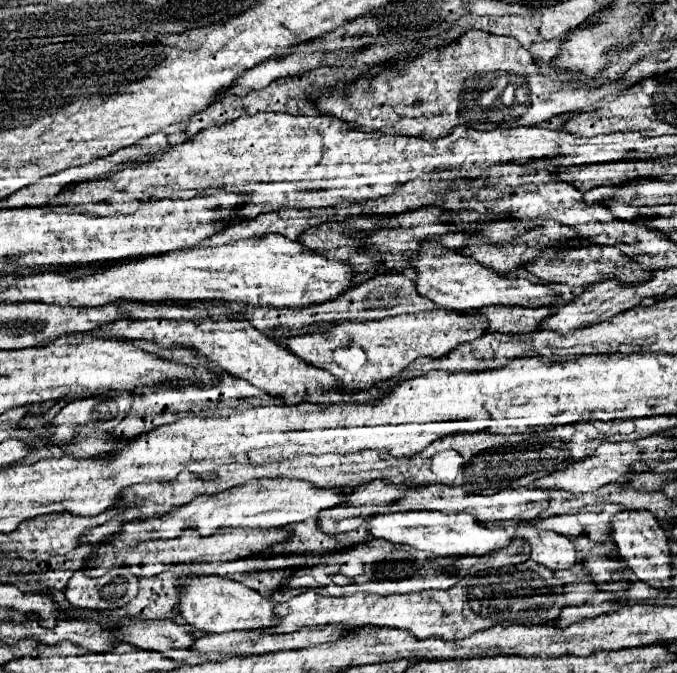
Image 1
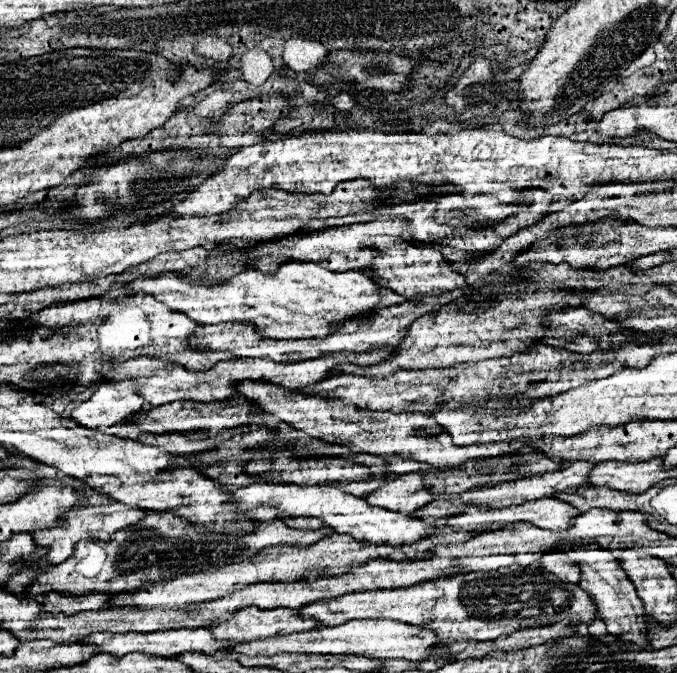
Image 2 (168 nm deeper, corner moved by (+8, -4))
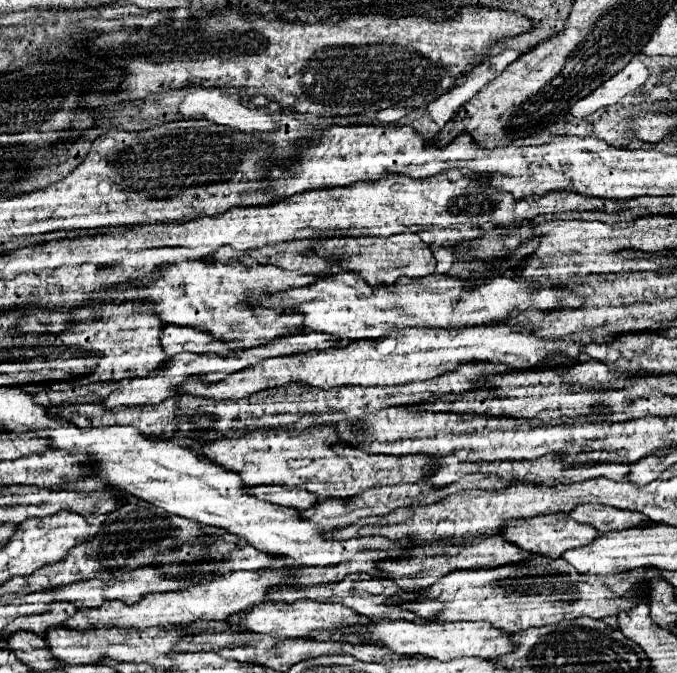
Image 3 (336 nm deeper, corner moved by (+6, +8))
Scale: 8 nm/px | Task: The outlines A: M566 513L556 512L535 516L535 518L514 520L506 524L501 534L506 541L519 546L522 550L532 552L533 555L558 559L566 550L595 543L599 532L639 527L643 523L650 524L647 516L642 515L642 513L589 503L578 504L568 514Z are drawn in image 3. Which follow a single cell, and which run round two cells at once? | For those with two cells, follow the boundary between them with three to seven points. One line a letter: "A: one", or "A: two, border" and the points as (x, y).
A: two, border (567, 515), (579, 522), (589, 523), (598, 532)

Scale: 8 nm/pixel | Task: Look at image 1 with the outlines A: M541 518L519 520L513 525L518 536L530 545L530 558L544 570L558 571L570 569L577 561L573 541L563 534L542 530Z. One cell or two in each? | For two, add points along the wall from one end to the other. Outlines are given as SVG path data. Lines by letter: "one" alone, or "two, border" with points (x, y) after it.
A: one

